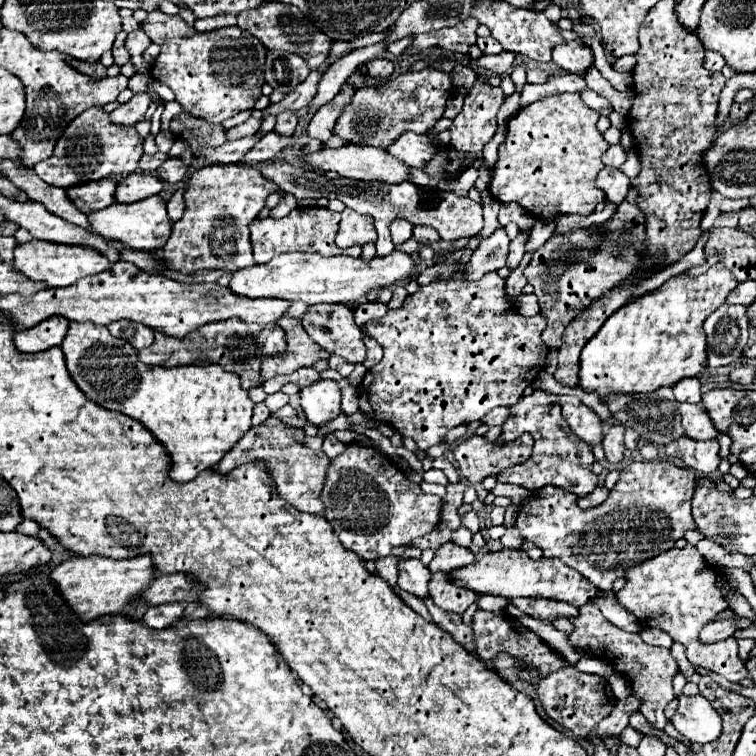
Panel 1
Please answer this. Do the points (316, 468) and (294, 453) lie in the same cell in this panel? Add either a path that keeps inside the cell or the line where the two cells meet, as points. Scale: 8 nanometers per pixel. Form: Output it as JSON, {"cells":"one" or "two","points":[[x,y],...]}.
{"cells":"one","points":[[305,460]]}

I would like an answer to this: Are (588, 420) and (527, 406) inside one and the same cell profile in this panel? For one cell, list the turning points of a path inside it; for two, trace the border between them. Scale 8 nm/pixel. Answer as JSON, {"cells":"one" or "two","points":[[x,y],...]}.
{"cells":"two","points":[[557,394],[558,405],[561,407],[562,415],[570,426],[571,432],[574,432],[575,436],[578,436],[582,441],[586,441],[591,446]]}

